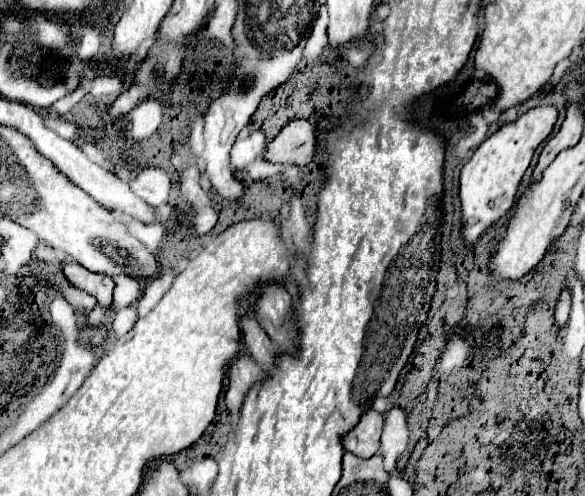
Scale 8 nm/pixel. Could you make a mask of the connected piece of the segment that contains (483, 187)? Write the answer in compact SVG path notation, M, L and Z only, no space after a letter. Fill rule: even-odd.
M554 105L534 107L520 115L512 123L504 123L496 133L492 133L462 167L460 173L460 201L462 201L462 233L464 243L474 245L478 237L500 217L504 217L516 203L516 193L524 171L528 169L534 151L552 133L558 119L558 109Z

